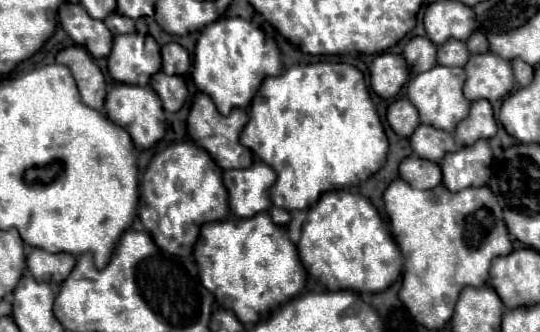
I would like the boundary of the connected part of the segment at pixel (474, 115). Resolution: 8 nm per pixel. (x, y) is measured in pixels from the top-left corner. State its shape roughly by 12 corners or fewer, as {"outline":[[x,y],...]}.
{"outline":[[473,101],[455,129],[457,145],[491,139],[497,123],[489,101]]}

